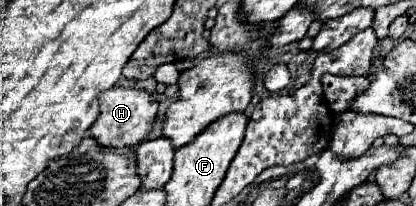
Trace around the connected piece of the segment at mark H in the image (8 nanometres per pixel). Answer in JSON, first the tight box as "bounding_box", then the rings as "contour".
{"bounding_box":[91,88,159,148],"contour":[[[111,88],[109,92],[101,94],[101,114],[91,126],[93,138],[101,146],[113,146],[113,148],[135,148],[141,144],[141,140],[153,130],[155,118],[157,118],[159,102],[153,94],[147,90],[137,88]]]}

